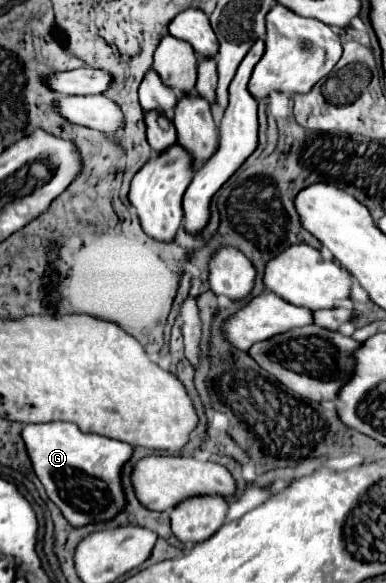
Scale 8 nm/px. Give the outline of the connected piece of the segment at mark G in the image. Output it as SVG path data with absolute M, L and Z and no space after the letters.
M73 422L25 424L21 438L47 496L57 504L69 524L85 526L89 522L109 520L125 506L119 476L133 452L129 444L81 432Z

